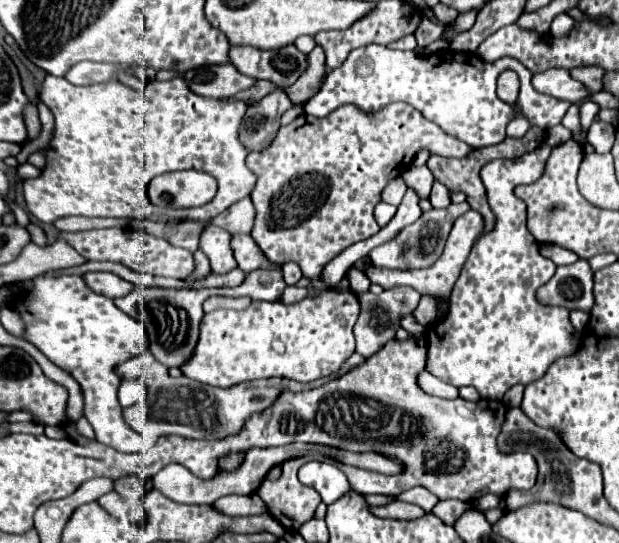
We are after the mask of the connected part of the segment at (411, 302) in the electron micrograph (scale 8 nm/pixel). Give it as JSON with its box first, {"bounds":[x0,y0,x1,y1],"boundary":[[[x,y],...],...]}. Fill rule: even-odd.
{"bounds":[319,290,419,384],"boundary":[[[385,290],[383,294],[379,296],[367,296],[367,294],[357,294],[357,300],[361,304],[361,314],[357,318],[357,324],[355,324],[355,340],[357,340],[357,352],[361,356],[357,356],[357,352],[347,360],[347,366],[343,366],[339,370],[339,374],[333,374],[329,378],[319,378],[319,382],[327,384],[335,378],[341,378],[345,376],[347,372],[351,372],[353,368],[357,368],[359,364],[363,364],[365,360],[363,358],[371,358],[373,354],[377,354],[389,340],[395,338],[397,330],[401,328],[401,316],[405,314],[413,314],[413,310],[417,308],[419,304],[419,294],[417,292],[393,292],[393,290]],[[413,294],[413,296],[411,296]]]}

